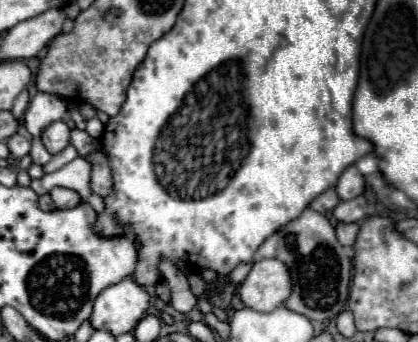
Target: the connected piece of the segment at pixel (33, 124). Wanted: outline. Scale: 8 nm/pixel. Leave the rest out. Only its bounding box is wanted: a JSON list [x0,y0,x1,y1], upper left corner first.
[25,91,67,137]

